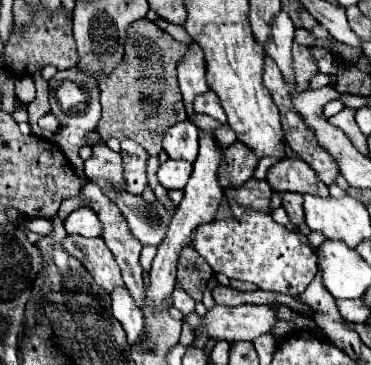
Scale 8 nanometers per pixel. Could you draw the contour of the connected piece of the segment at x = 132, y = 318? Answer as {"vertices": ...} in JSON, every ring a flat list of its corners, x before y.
{"vertices":[[126,287,122,291,114,291,112,295,112,315,122,323,126,331,126,341,130,347,136,347,142,343,144,337,144,315,134,305,134,299,130,299,130,293]]}

